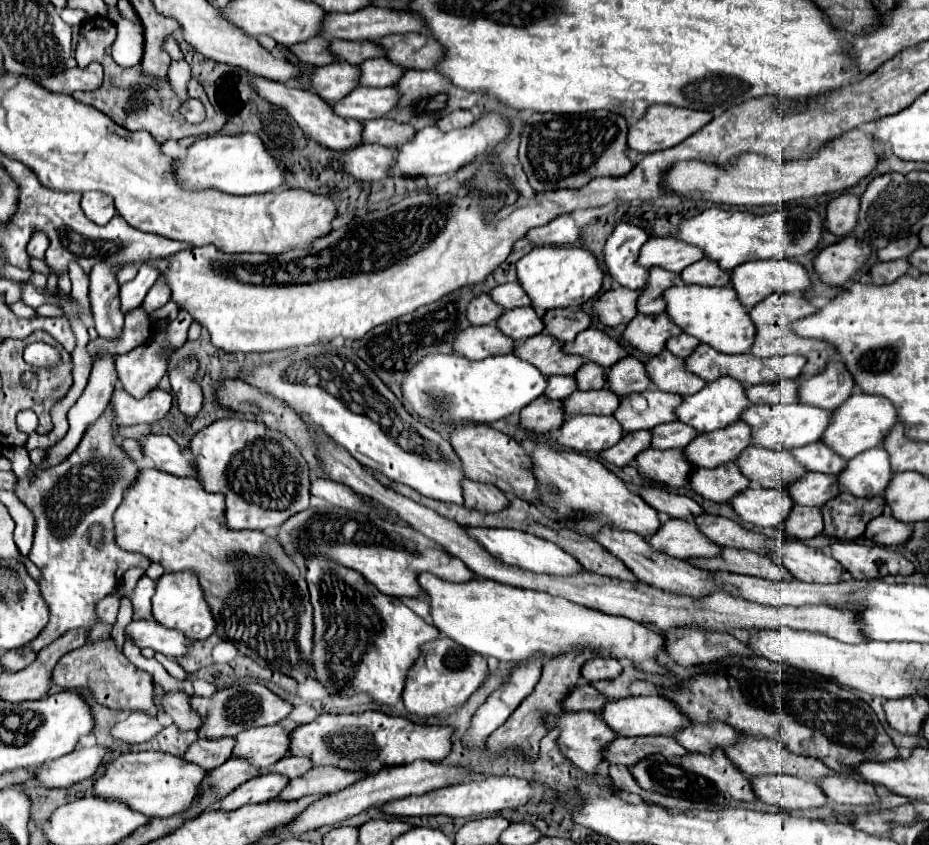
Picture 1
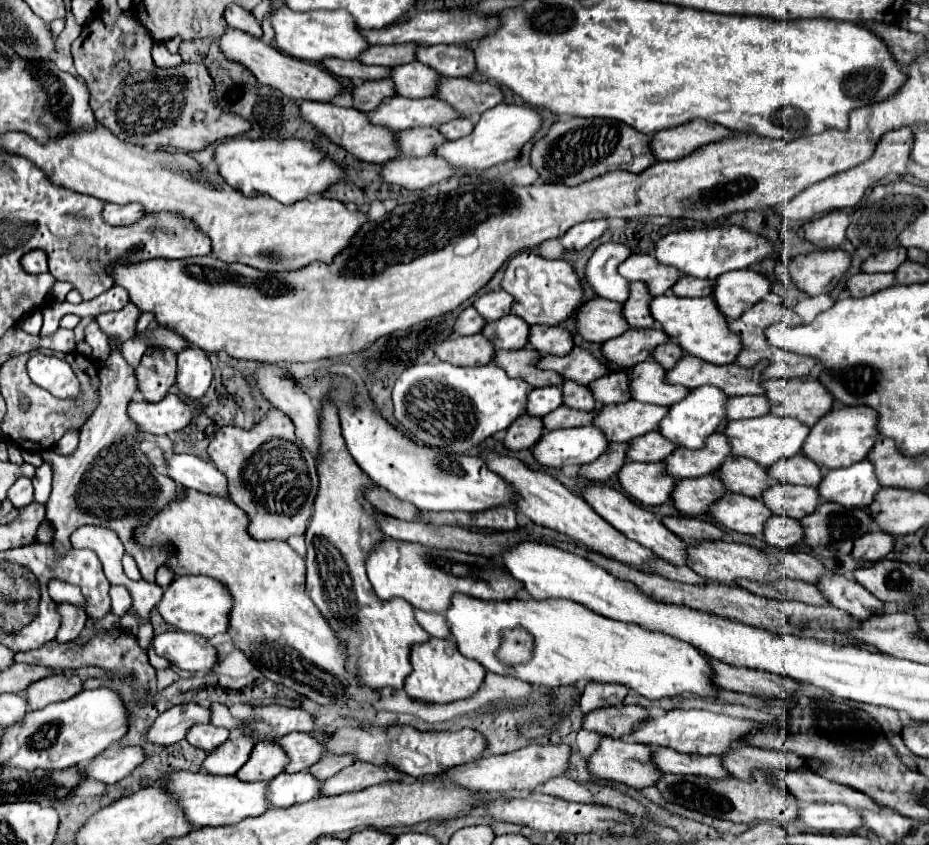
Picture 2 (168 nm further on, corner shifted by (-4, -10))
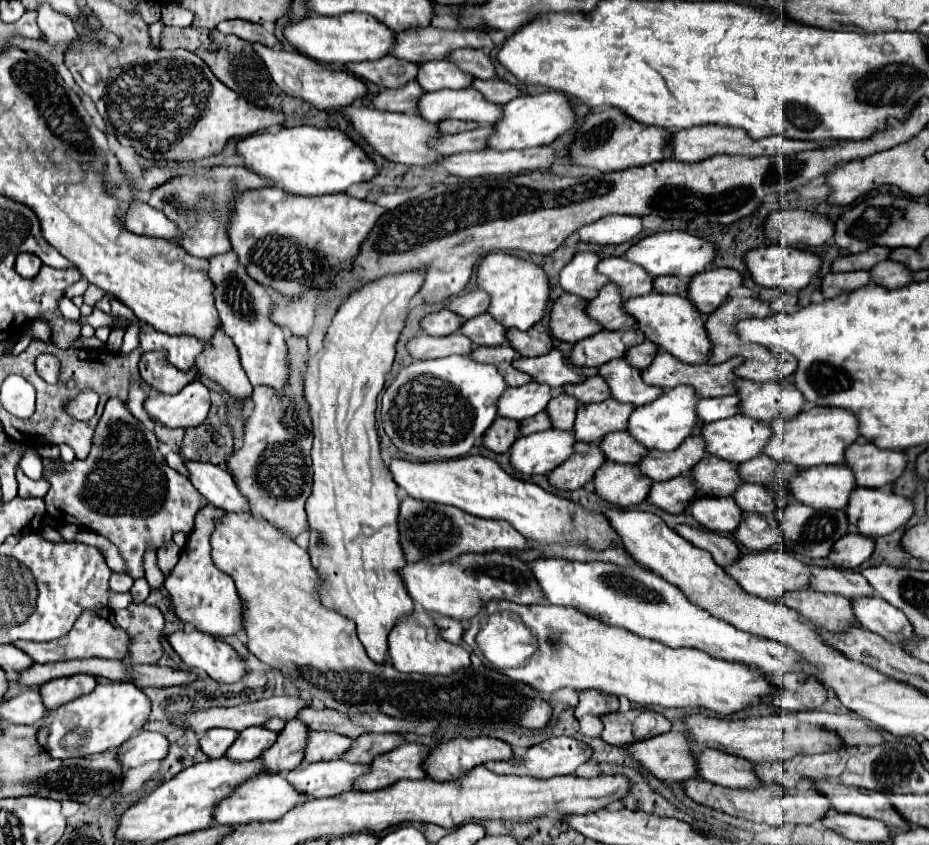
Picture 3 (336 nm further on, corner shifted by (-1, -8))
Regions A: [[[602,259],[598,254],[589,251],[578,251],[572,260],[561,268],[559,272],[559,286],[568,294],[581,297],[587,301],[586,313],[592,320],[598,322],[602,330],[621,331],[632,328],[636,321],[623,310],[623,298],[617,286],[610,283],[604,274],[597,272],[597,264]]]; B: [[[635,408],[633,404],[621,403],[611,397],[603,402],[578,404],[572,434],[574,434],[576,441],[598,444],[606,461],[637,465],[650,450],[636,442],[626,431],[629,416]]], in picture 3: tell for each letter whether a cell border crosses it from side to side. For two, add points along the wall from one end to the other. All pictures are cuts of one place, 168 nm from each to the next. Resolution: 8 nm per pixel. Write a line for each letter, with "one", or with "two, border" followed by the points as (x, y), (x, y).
A: two, border (609, 283), (606, 283), (596, 293), (595, 297), (587, 301)
B: two, border (625, 431), (617, 430), (607, 433), (599, 443)

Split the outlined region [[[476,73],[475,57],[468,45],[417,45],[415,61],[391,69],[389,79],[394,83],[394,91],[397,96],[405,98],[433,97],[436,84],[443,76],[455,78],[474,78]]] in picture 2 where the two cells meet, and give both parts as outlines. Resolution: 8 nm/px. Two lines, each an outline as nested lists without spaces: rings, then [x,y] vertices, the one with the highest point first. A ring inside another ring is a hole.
[[[417,45],[415,61],[418,61],[441,77],[474,78],[475,57],[468,45]]]
[[[418,61],[395,66],[389,76],[394,83],[395,95],[412,99],[433,97],[440,78],[438,72]]]

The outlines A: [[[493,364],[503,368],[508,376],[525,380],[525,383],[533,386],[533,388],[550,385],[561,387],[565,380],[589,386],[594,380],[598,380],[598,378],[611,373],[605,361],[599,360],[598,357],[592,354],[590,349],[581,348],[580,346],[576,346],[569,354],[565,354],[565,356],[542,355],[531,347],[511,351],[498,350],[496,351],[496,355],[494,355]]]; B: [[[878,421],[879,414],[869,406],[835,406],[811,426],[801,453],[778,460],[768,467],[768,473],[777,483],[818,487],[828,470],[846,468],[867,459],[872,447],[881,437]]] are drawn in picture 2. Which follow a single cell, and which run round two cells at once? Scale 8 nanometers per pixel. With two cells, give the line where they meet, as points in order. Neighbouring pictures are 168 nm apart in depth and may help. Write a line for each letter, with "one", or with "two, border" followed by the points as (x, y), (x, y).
A: two, border (543, 355), (536, 365), (543, 369), (551, 369), (565, 379)
B: two, border (801, 453), (814, 461), (827, 470)

